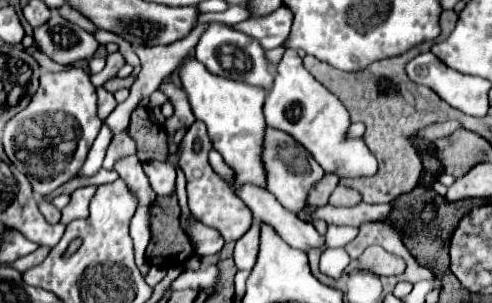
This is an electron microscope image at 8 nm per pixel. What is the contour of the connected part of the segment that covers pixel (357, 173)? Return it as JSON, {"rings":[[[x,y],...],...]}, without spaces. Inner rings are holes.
{"rings":[[[293,49],[286,50],[277,65],[275,81],[273,81],[271,91],[267,93],[263,113],[265,113],[265,121],[271,127],[293,135],[303,147],[307,147],[307,151],[315,157],[315,161],[327,171],[323,175],[323,179],[317,185],[313,185],[313,189],[309,191],[309,199],[307,199],[309,207],[297,214],[301,220],[309,221],[310,209],[323,207],[327,203],[333,187],[337,187],[337,181],[339,181],[339,185],[357,189],[363,197],[363,177],[373,175],[377,171],[377,161],[361,139],[345,141],[345,131],[349,127],[347,109],[343,107],[343,103],[329,89],[325,89],[319,81],[315,81],[305,71],[303,59],[297,51]],[[333,173],[337,173],[339,177],[353,177],[353,179],[337,179]]]}

